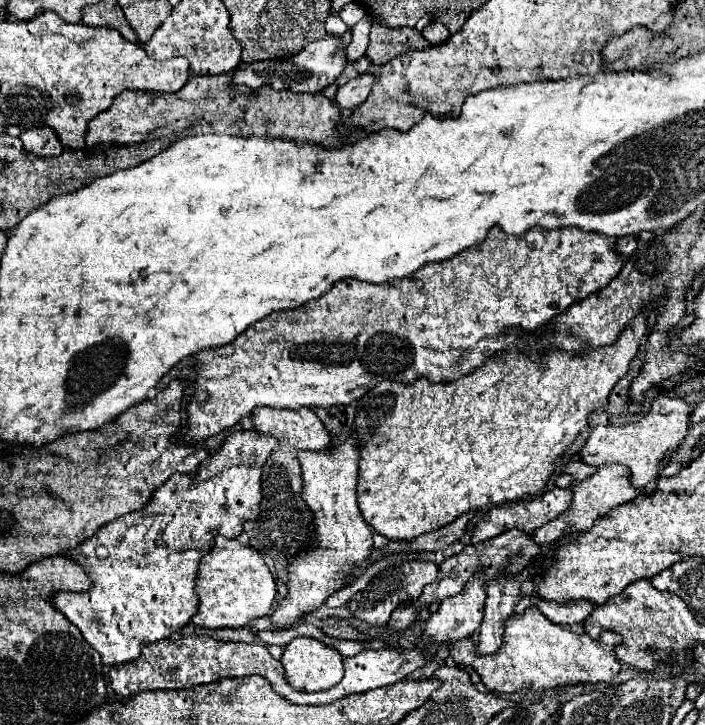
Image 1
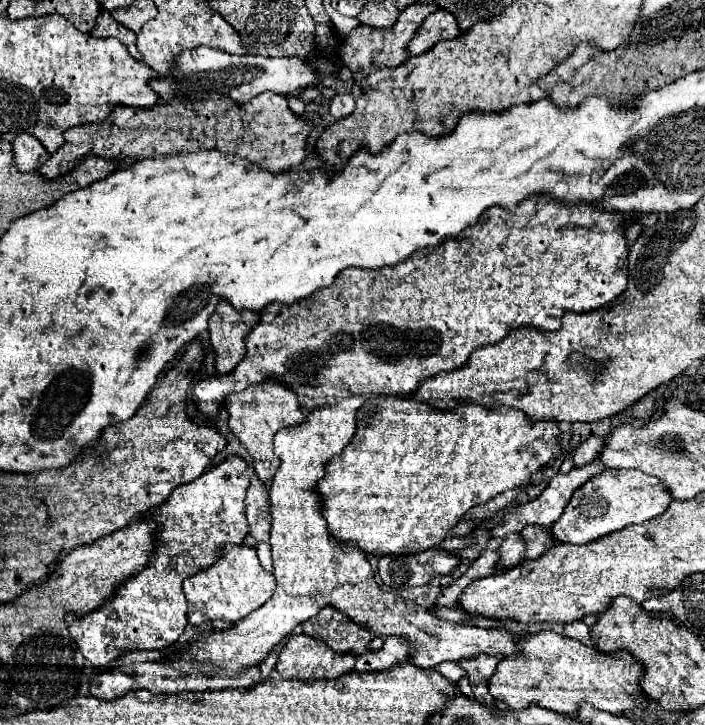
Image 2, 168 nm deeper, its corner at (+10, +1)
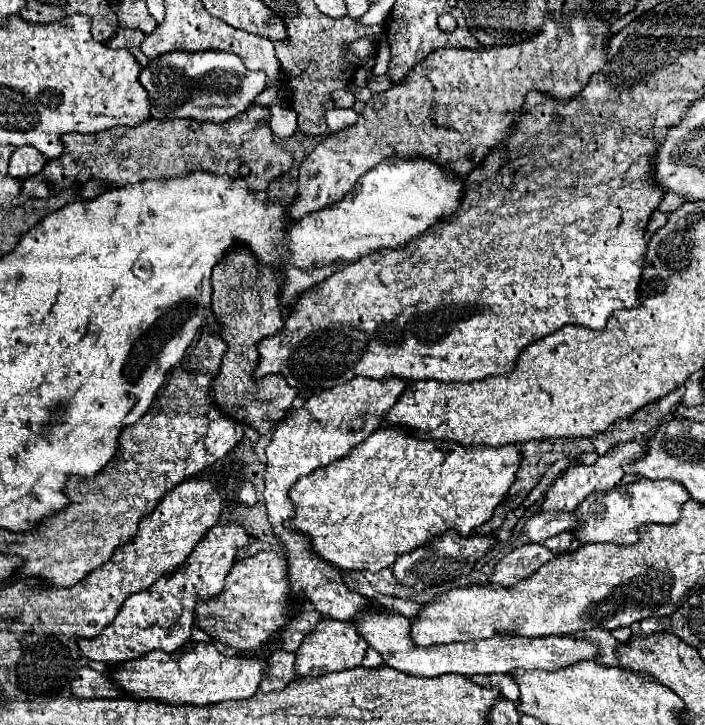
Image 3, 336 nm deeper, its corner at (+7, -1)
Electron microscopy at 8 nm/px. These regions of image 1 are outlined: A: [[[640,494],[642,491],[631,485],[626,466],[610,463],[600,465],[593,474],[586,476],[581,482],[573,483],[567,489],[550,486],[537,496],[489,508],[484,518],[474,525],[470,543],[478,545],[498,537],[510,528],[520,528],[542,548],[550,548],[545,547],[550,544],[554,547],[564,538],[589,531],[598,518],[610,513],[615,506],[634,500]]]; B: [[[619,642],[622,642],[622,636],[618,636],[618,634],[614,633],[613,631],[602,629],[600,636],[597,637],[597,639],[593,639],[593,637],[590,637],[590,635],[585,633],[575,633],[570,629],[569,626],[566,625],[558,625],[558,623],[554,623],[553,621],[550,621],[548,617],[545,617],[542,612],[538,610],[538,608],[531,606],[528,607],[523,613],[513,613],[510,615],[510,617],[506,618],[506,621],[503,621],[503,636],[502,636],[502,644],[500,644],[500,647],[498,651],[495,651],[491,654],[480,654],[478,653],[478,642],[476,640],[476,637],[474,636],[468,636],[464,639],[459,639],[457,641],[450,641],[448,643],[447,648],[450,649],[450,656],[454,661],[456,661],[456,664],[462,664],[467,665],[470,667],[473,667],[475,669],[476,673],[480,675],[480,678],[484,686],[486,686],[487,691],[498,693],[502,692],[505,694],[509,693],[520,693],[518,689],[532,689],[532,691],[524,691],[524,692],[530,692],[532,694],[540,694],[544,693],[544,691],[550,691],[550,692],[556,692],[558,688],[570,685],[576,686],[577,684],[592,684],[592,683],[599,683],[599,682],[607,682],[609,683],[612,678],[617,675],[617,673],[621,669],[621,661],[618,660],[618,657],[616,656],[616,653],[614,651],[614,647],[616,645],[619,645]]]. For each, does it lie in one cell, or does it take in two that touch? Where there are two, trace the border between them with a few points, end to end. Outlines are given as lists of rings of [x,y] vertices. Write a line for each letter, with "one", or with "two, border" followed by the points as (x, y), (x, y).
A: two, border (569, 488), (571, 500), (565, 510), (538, 526), (531, 535)
B: one

